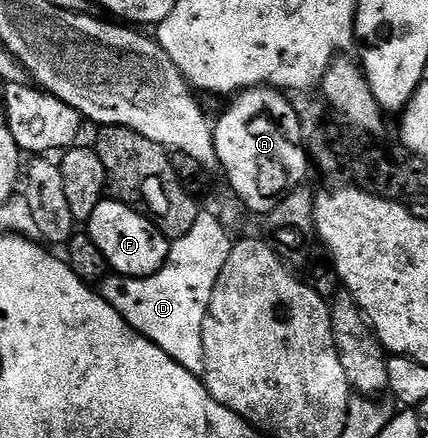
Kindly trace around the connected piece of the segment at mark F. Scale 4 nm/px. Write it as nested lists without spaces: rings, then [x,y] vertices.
[[[105,197],[97,209],[93,209],[87,218],[85,231],[90,235],[93,245],[105,253],[108,268],[119,277],[146,279],[149,275],[156,275],[171,251],[167,236],[142,211],[136,211],[131,204],[120,203],[114,197]]]

